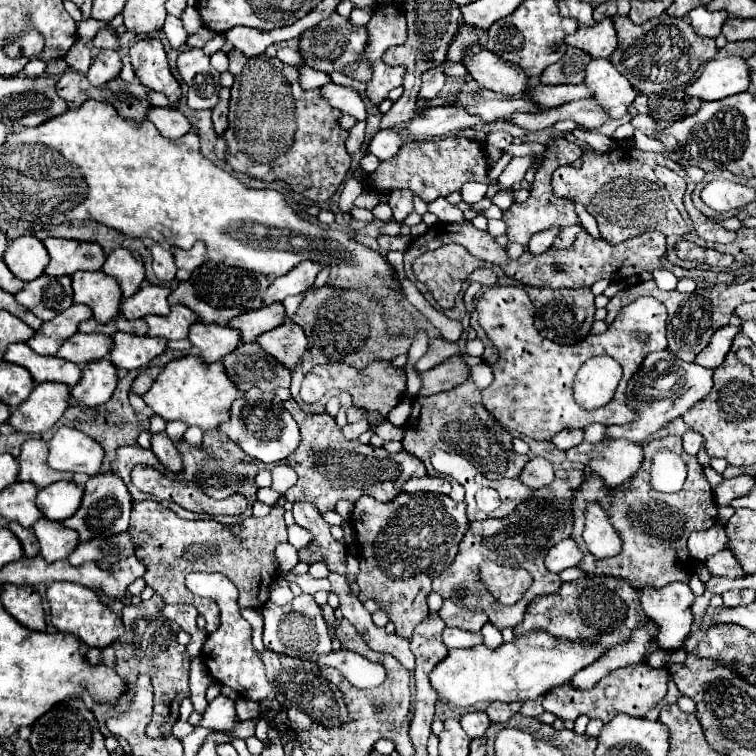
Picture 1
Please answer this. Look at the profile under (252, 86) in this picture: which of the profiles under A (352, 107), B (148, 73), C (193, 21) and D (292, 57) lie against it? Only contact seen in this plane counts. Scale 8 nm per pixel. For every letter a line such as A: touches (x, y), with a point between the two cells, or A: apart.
A: touches (328, 103)
B: apart
C: apart
D: touches (284, 62)

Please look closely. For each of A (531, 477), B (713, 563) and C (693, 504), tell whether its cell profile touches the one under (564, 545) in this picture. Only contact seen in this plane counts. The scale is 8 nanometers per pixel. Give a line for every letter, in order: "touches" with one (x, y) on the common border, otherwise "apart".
A: apart
B: apart
C: touches (579, 549)

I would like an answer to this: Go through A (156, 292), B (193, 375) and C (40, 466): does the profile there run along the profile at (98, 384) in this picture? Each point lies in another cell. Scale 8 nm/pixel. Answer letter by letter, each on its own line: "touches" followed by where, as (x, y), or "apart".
A: apart
B: apart
C: apart

